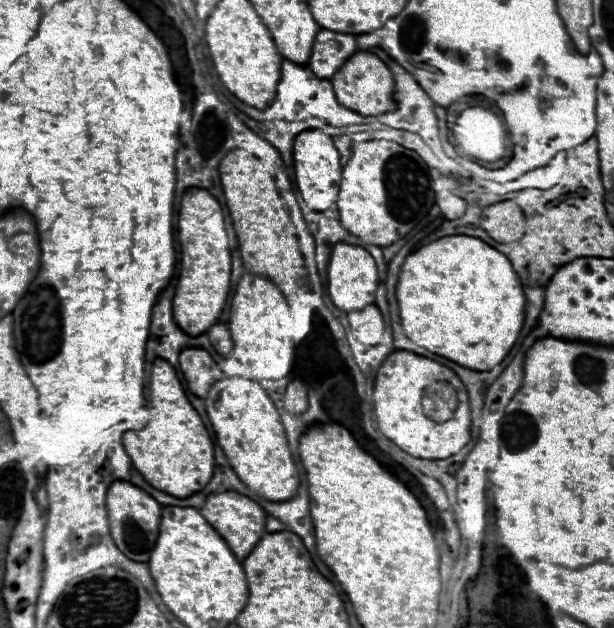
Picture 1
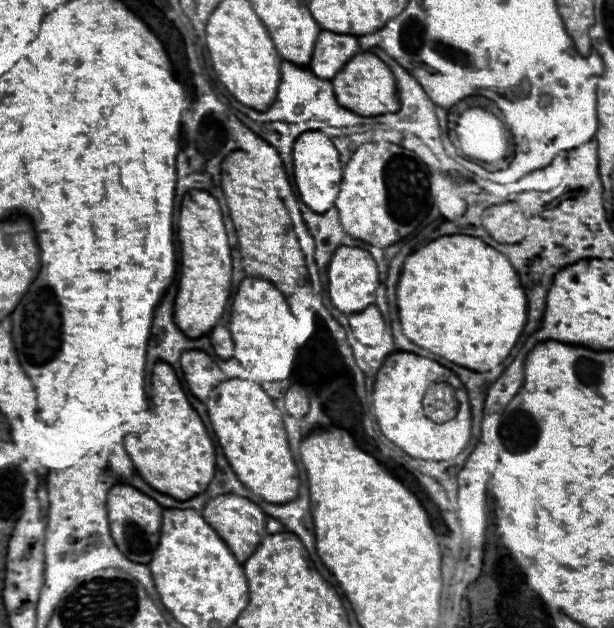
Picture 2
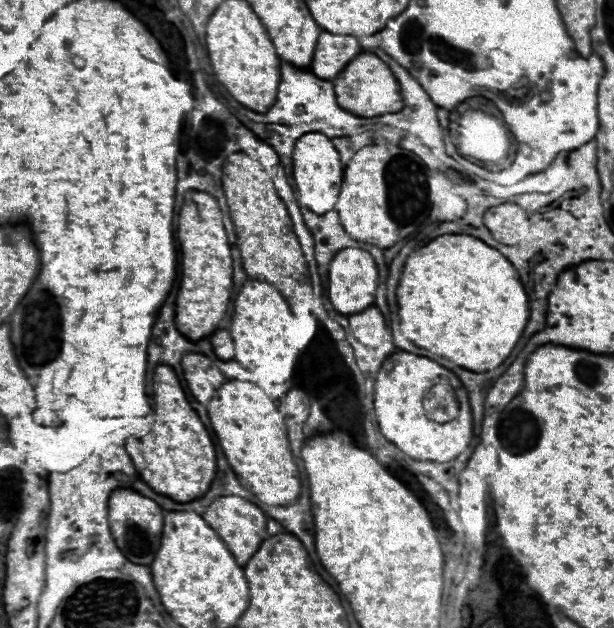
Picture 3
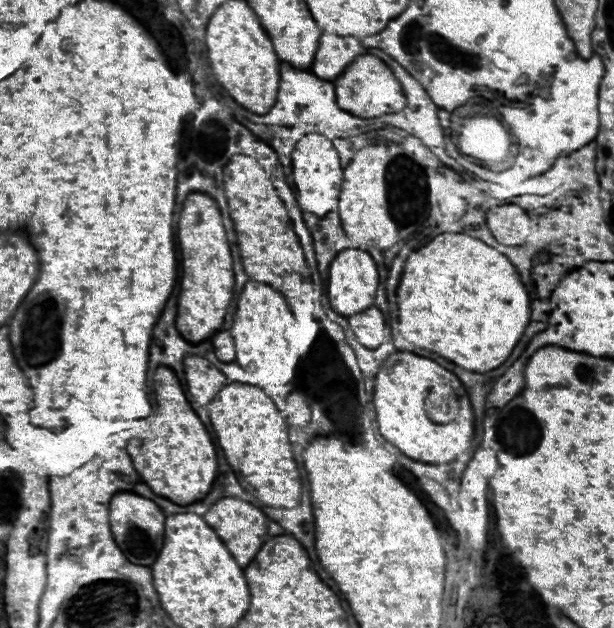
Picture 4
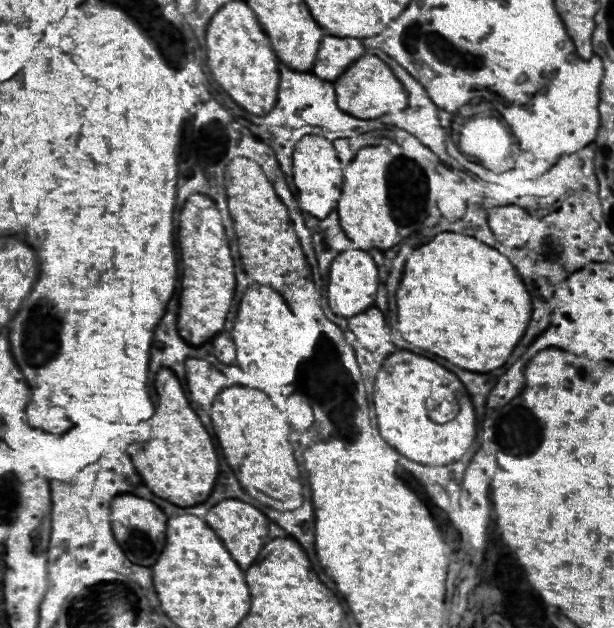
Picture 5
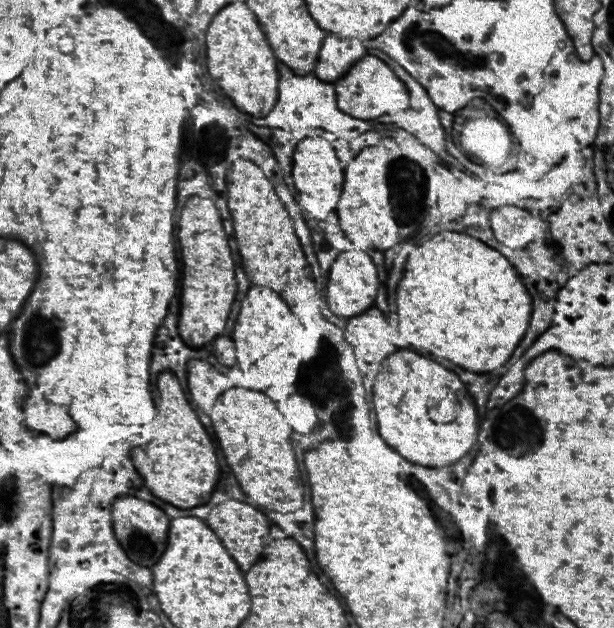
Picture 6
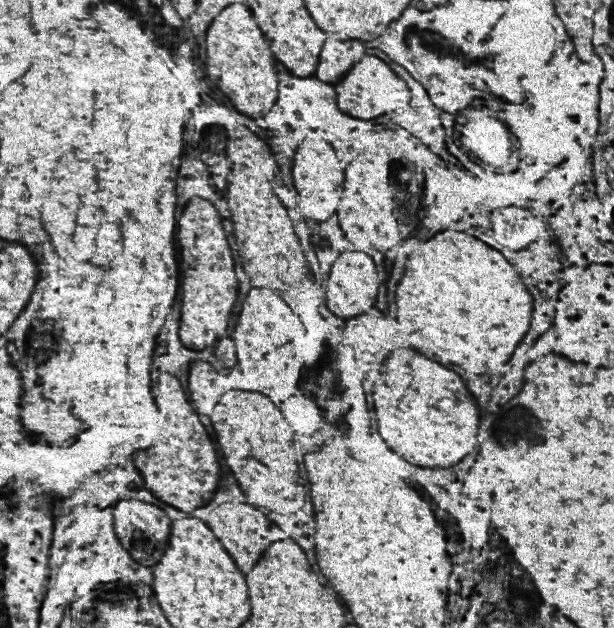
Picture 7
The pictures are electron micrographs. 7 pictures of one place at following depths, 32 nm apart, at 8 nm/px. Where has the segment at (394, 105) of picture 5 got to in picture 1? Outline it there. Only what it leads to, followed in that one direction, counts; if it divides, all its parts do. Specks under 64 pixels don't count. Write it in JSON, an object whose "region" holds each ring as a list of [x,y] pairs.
{"region":[[[358,52],[356,56],[352,56],[352,60],[348,60],[348,64],[340,68],[340,72],[336,72],[336,76],[332,78],[332,86],[340,104],[362,116],[378,116],[396,110],[392,72],[376,54]]]}

